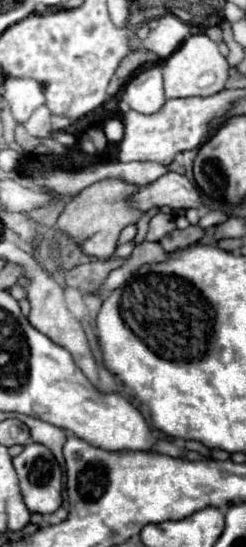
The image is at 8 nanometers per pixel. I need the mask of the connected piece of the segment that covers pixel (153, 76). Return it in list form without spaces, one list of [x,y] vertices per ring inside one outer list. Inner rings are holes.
[[[153,66],[141,74],[137,74],[125,88],[121,96],[131,110],[141,114],[157,114],[167,98],[163,94],[163,74],[159,66]]]

